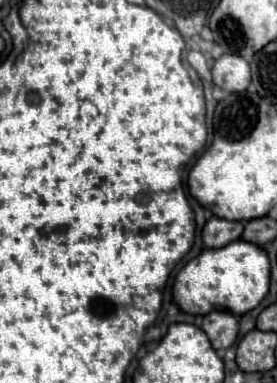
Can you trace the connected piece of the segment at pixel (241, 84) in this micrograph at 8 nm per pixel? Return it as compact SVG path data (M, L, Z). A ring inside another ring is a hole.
M222 55L220 59L214 61L212 81L216 87L228 93L246 91L246 87L250 85L250 67L242 57Z

